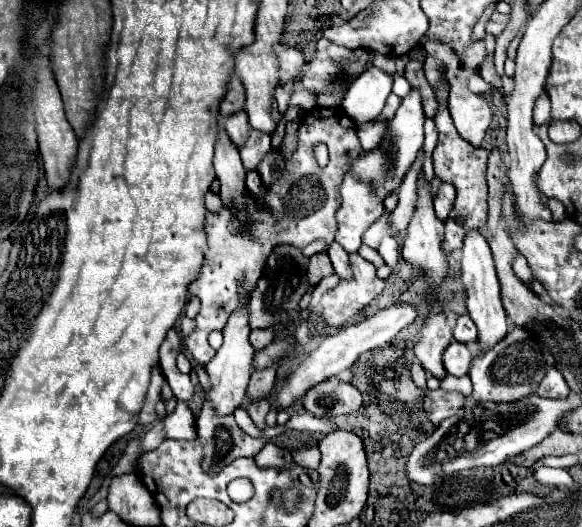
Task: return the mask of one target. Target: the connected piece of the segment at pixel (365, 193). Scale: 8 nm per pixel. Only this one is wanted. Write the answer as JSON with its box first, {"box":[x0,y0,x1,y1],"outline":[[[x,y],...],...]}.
{"box":[336,88,424,252],"outline":[[[412,88],[404,98],[396,112],[396,116],[388,122],[388,134],[382,142],[382,148],[376,148],[370,154],[364,154],[352,164],[350,172],[344,176],[340,184],[340,196],[342,206],[336,212],[338,230],[336,230],[336,242],[342,244],[346,252],[358,252],[360,248],[360,236],[368,230],[368,226],[382,216],[384,212],[384,198],[388,192],[396,190],[400,186],[400,178],[404,178],[404,172],[412,166],[412,160],[416,158],[416,152],[420,150],[424,142],[424,112],[420,104],[420,92],[418,88]]]}

